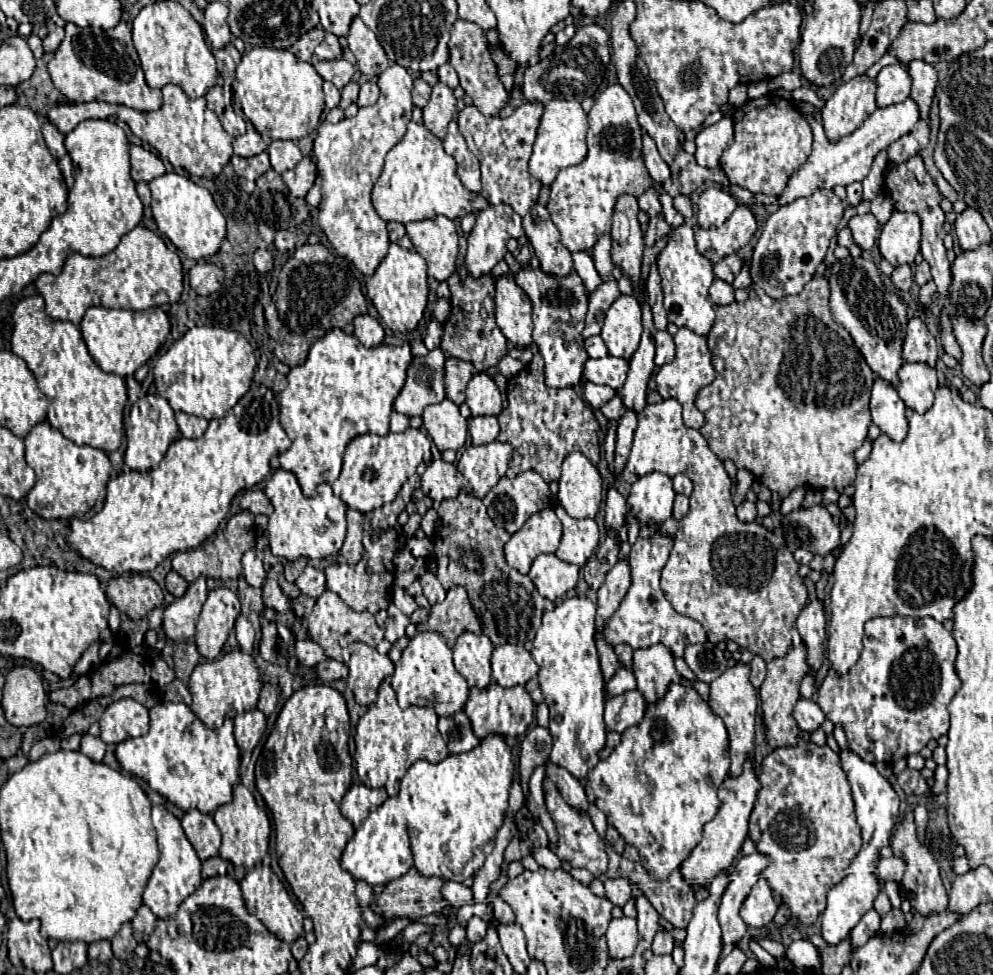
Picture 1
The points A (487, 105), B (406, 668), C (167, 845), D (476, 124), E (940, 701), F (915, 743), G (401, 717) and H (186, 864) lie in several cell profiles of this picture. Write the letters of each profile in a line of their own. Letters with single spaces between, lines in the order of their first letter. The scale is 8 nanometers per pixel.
A
B
C H
D
E F
G

